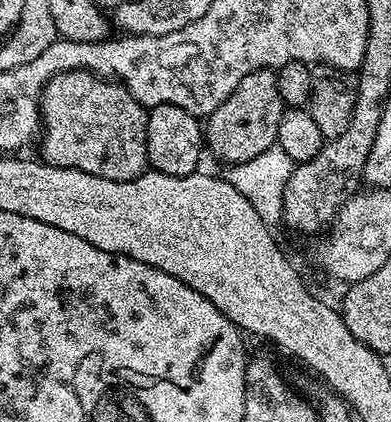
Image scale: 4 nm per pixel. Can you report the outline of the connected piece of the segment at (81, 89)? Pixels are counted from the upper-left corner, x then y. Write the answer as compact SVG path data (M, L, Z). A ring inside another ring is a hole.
M68 70L56 74L43 88L41 101L40 157L50 166L75 168L91 176L99 176L116 182L130 182L150 169L147 156L147 124L149 110L141 106L126 86L116 80L100 78L90 70Z

